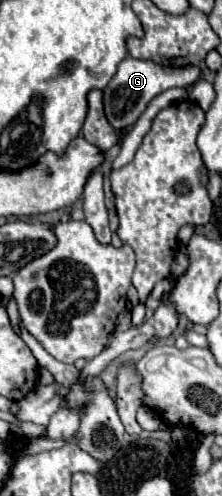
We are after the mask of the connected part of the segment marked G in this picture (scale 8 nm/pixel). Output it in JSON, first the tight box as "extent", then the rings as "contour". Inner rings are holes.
{"extent":[104,57,200,129],"contour":[[[126,57],[120,65],[116,75],[104,87],[104,111],[114,129],[126,129],[138,121],[144,113],[150,99],[170,87],[190,87],[200,79],[200,69],[196,65],[186,67],[162,67],[154,61],[140,61],[134,57]]]}

